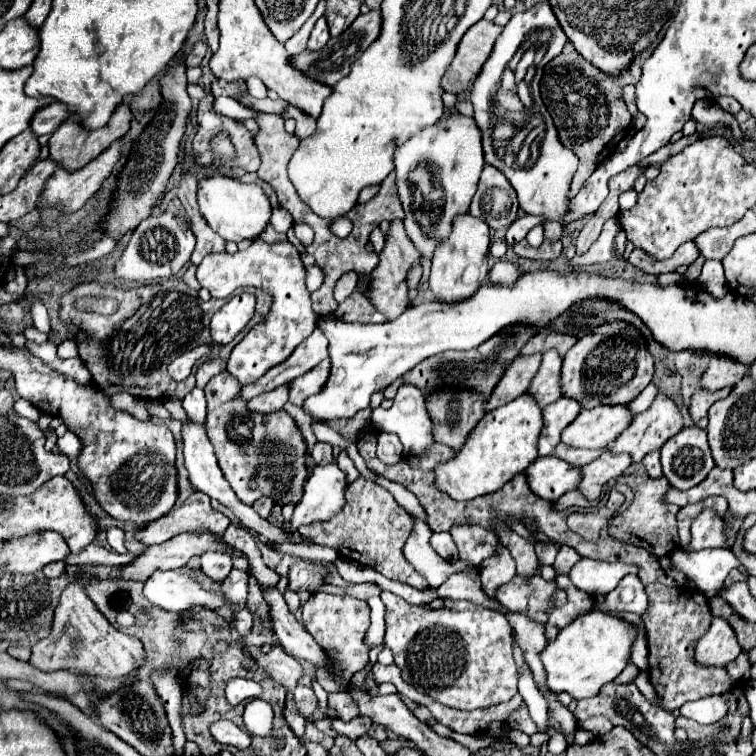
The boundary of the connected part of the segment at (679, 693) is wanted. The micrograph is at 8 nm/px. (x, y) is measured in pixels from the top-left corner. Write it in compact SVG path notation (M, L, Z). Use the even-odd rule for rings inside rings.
M648 584L648 608L642 614L648 640L648 662L650 662L650 684L654 686L660 706L668 712L678 710L684 702L700 700L710 694L724 694L736 684L730 680L724 668L696 668L692 662L692 650L696 642L708 632L712 614L706 596L696 588L668 588L660 584Z

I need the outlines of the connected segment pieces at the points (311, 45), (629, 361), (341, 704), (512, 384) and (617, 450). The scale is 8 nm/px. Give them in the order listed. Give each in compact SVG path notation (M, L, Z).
M318 18L316 26L314 26L312 34L310 34L310 40L308 40L308 46L306 46L306 50L310 50L310 52L322 50L322 48L326 46L328 38L330 38L330 34L328 34L328 24L324 22L324 18Z
M608 322L582 336L564 356L560 388L562 396L574 398L582 408L590 410L600 404L628 404L652 380L654 360L646 348L646 340L626 322Z
M348 692L330 694L330 696L328 696L328 704L338 710L340 720L344 720L344 722L358 716L358 706L356 706L356 702L352 700L352 696L350 696Z
M542 354L514 358L510 362L510 366L504 370L504 374L498 380L496 388L492 390L484 410L490 412L490 410L500 408L500 406L516 400L518 396L522 396L528 390L532 378L534 378L534 374L536 374L536 370L540 366L540 358L542 358Z
M658 394L652 402L652 406L642 412L612 444L612 454L630 454L632 462L640 462L648 452L652 450L660 450L662 444L672 438L676 432L682 430L682 416L680 410L676 408L676 404L670 398L664 398L662 394Z

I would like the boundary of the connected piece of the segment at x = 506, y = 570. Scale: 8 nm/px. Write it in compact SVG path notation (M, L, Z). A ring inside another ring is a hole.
M498 546L498 556L492 556L480 564L480 578L488 598L496 598L496 590L516 576L516 564L504 546Z

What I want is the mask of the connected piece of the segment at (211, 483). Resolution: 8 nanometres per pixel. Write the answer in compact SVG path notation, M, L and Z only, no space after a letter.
M192 420L184 422L184 424L182 424L182 440L184 440L184 460L186 460L186 470L188 470L188 474L190 474L190 482L192 482L200 492L204 492L204 494L210 496L212 500L216 500L216 502L224 504L226 508L230 508L230 510L236 514L236 518L238 518L246 528L258 532L260 536L264 536L264 538L280 538L282 542L290 542L290 536L284 536L284 530L282 530L282 528L276 528L274 524L266 522L266 520L260 518L250 506L244 506L244 504L236 498L234 490L232 490L232 488L228 486L228 482L224 480L222 470L220 470L220 466L218 466L218 462L216 462L212 444L210 444L210 440L208 440L208 436L206 436L206 426L202 426L202 424L198 424L198 422L192 422Z

